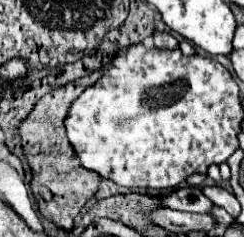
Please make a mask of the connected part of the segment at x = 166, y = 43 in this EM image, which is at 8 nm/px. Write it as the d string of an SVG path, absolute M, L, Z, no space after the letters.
M155 31L153 43L155 43L155 47L161 47L161 49L177 49L179 47L179 43L177 43L177 39L173 35L161 33L161 31Z

